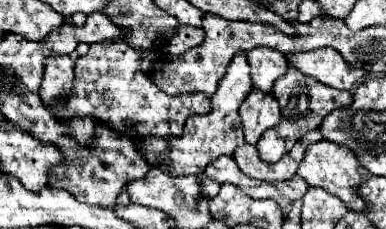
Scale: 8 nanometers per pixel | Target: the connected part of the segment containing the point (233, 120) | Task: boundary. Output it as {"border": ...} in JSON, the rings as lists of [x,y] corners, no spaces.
{"border":[[[246,52],[236,54],[236,58],[230,62],[226,76],[220,80],[220,86],[216,94],[212,96],[212,110],[206,116],[188,118],[184,126],[184,134],[180,138],[138,138],[136,144],[144,158],[156,166],[156,158],[168,158],[166,164],[160,164],[162,170],[182,176],[182,174],[200,174],[204,168],[214,162],[218,156],[226,154],[232,156],[232,150],[244,144],[244,134],[240,130],[240,102],[252,92],[252,78],[246,62]]]}

